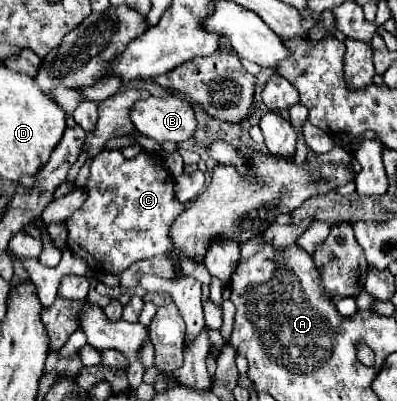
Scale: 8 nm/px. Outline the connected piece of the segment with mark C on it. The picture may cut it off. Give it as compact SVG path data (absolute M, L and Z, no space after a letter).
M103 150L91 162L91 174L87 180L89 196L85 204L65 222L69 230L67 244L71 252L83 258L91 270L117 276L143 258L153 258L157 254L171 252L171 224L185 210L185 206L175 200L173 186L175 180L157 154L139 152L135 158L127 160L123 158L121 150Z

